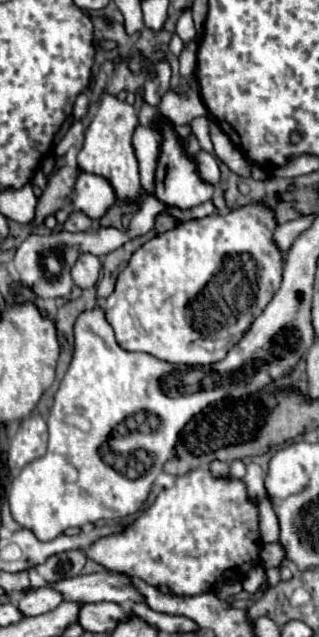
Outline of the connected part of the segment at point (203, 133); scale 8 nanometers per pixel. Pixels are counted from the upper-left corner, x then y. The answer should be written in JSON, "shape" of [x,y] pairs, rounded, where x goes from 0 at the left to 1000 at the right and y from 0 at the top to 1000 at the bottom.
{"shape":[[[614,184],[602,190],[602,209],[621,215],[621,224],[627,224],[627,234],[652,237],[652,240],[671,240],[671,231],[665,231],[665,221],[658,221],[658,199],[652,199],[652,184]]]}

